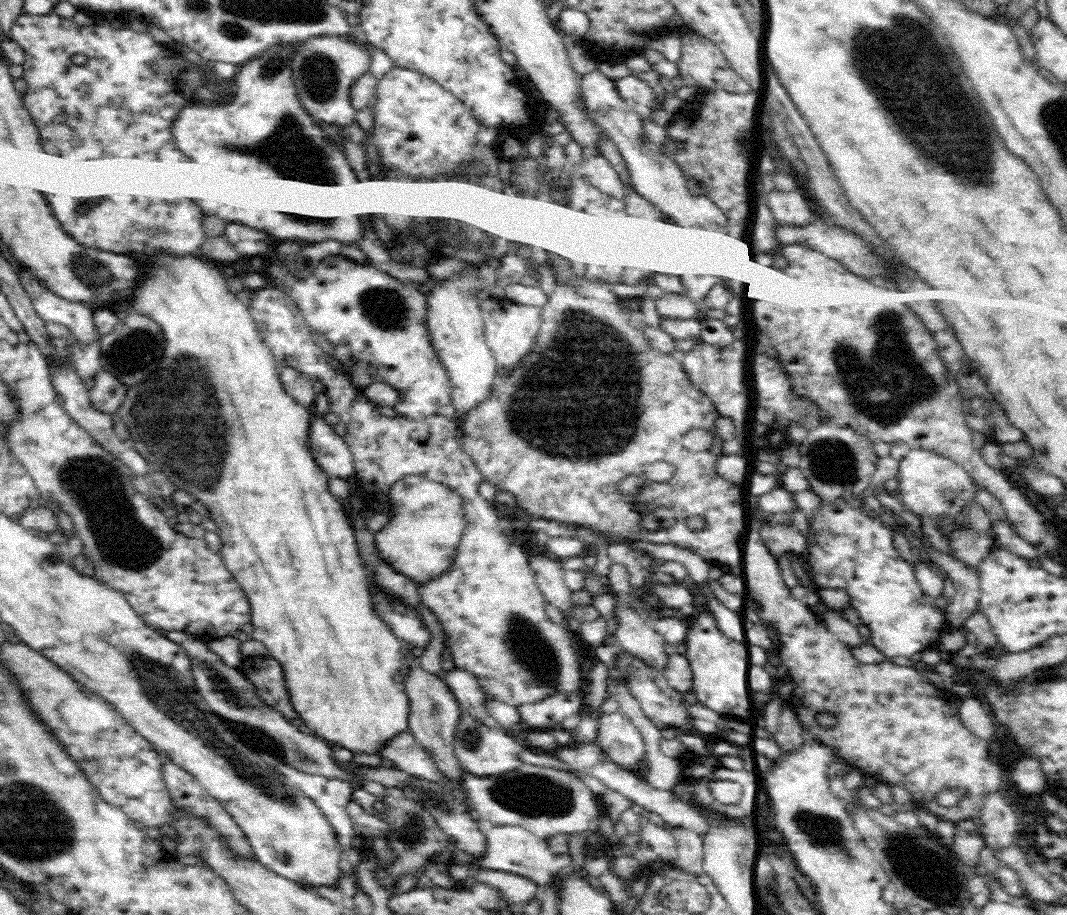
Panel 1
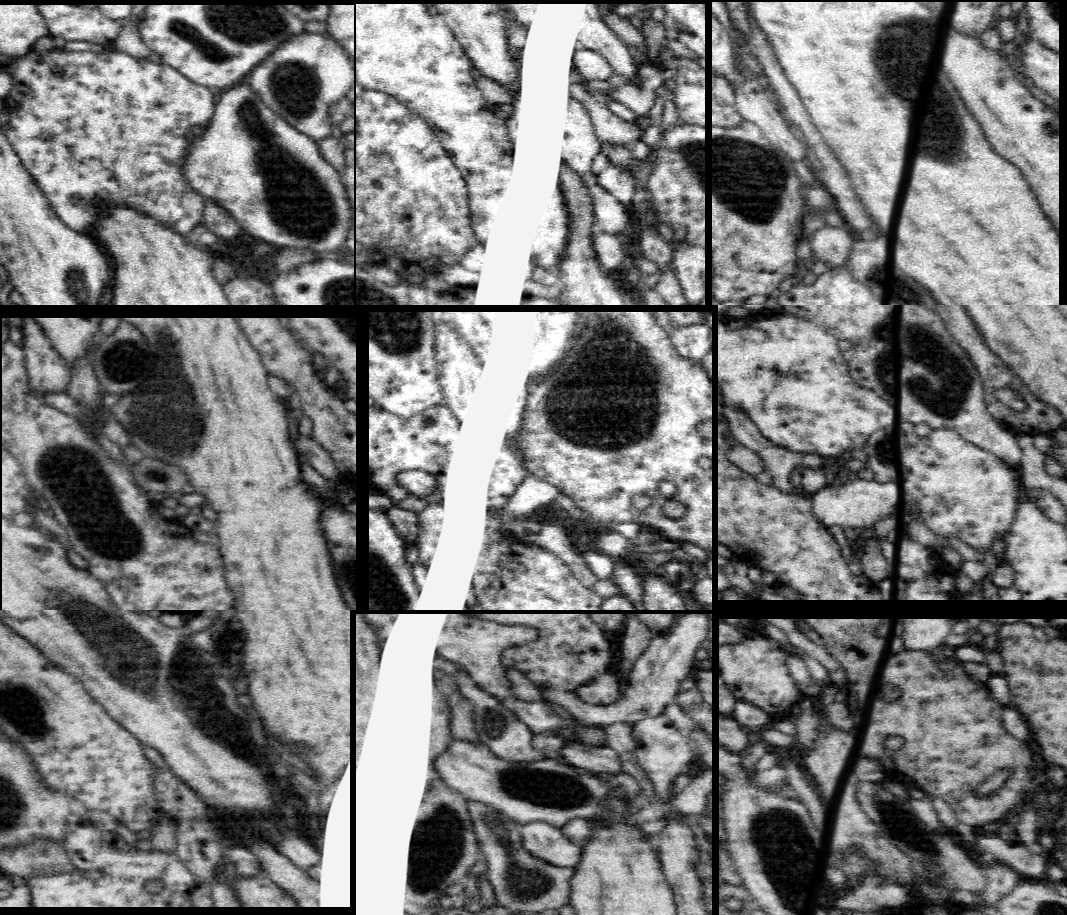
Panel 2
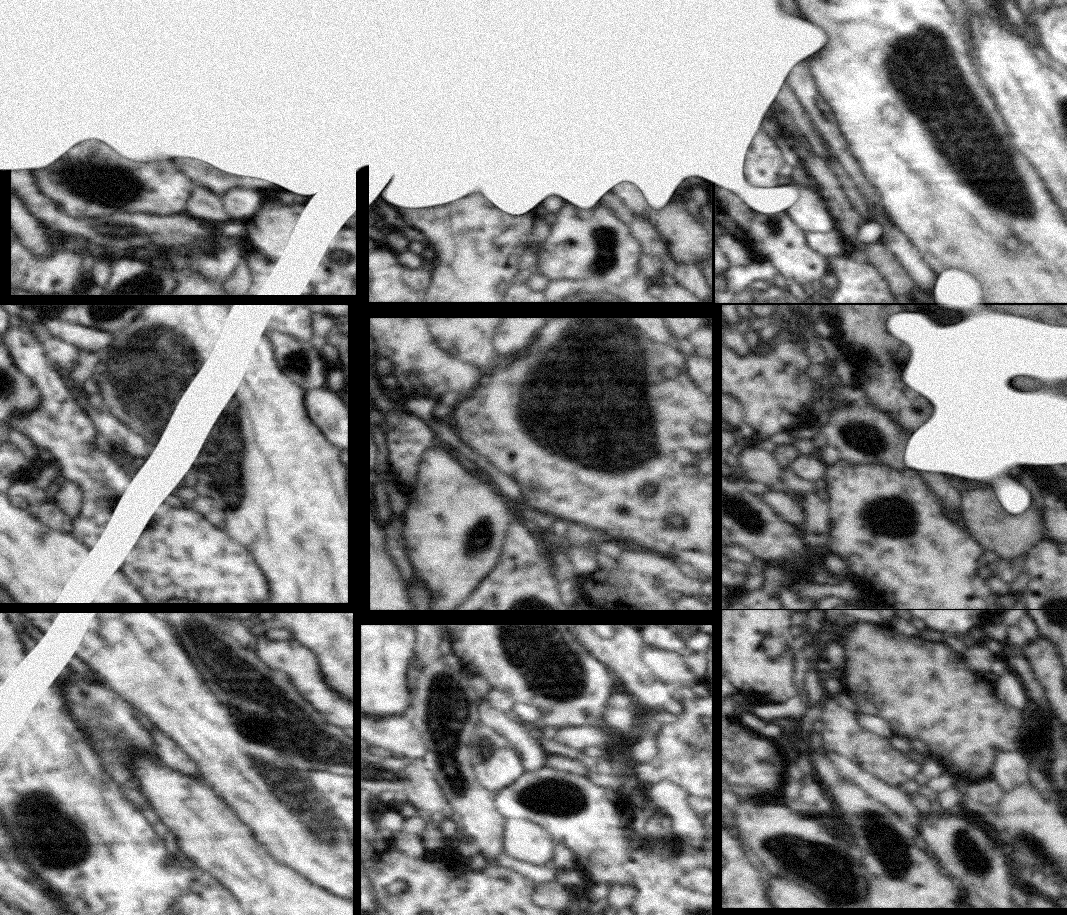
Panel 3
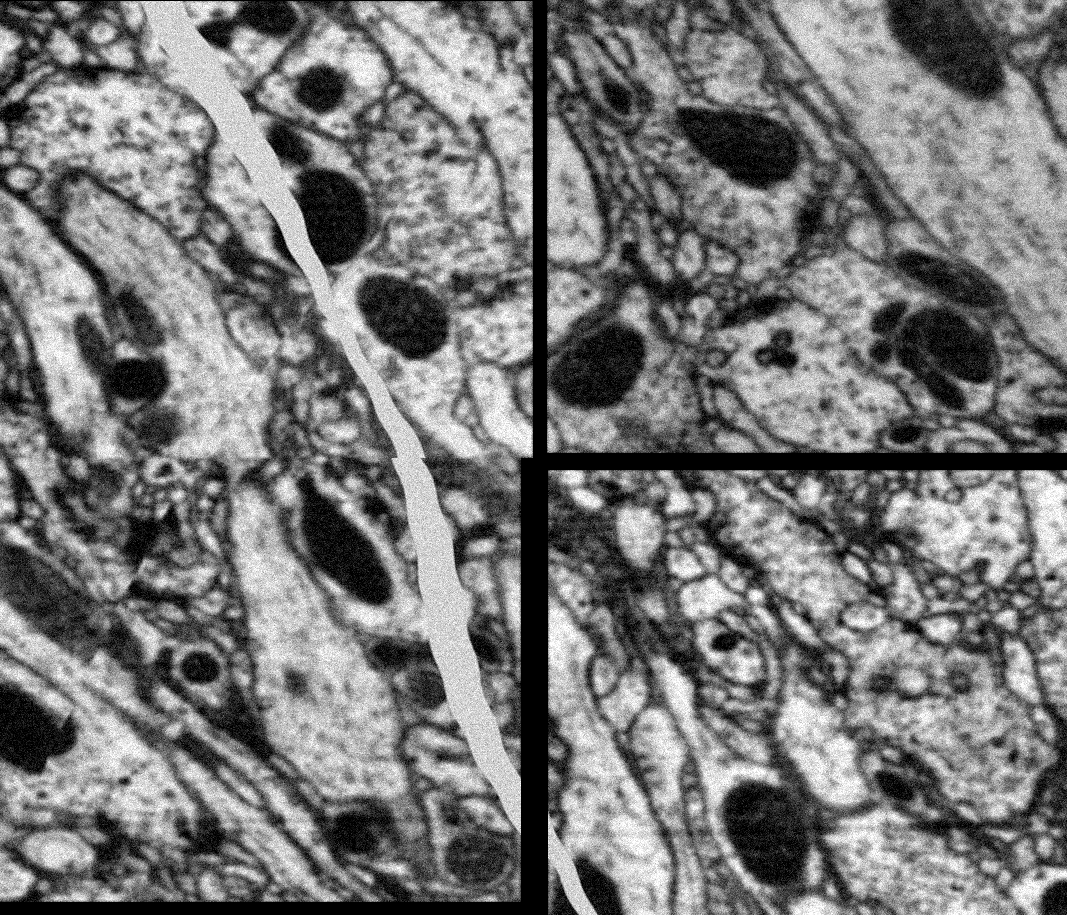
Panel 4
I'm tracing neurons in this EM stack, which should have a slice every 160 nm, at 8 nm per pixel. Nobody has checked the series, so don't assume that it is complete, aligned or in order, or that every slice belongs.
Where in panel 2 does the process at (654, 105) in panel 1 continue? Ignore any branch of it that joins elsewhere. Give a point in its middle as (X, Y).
(612, 130)

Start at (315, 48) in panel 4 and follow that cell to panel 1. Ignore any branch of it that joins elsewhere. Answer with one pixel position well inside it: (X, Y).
(323, 68)

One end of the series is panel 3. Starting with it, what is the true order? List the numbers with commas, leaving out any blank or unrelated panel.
3, 1, 2, 4

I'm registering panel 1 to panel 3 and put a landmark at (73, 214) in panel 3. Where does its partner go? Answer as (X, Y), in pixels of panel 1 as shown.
(82, 253)

